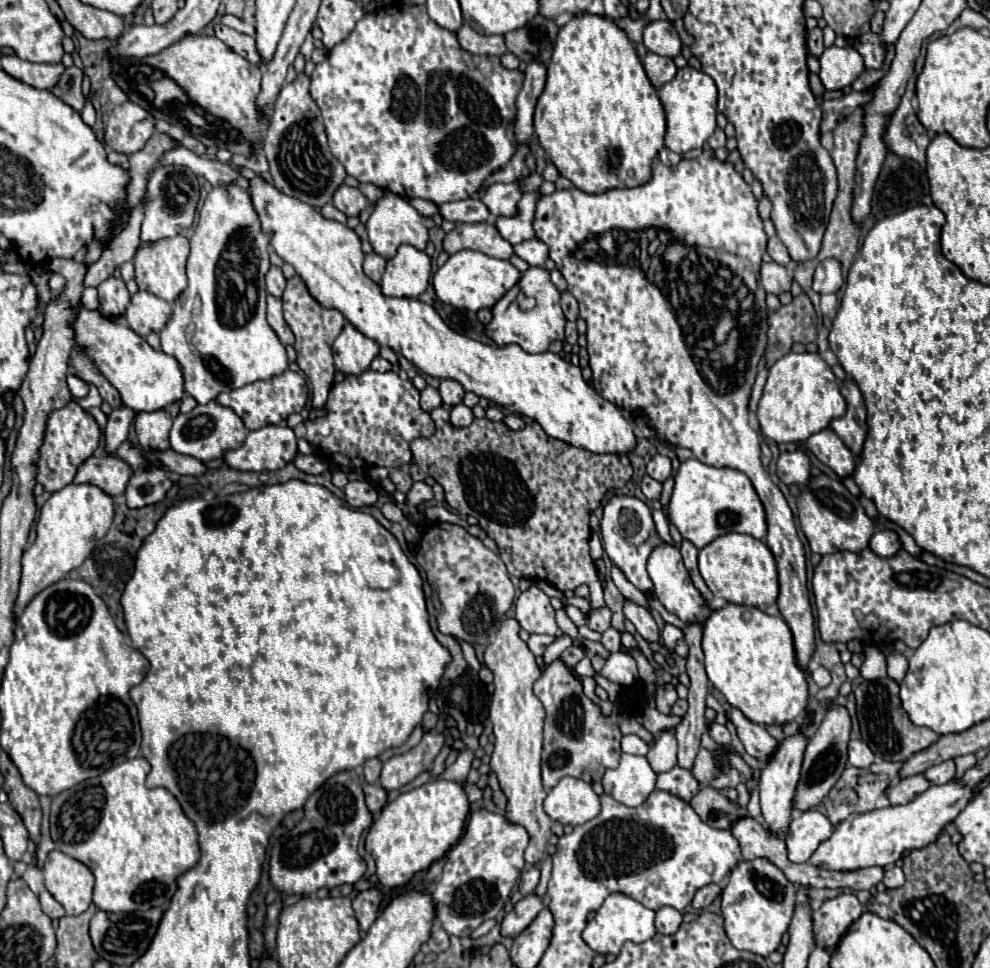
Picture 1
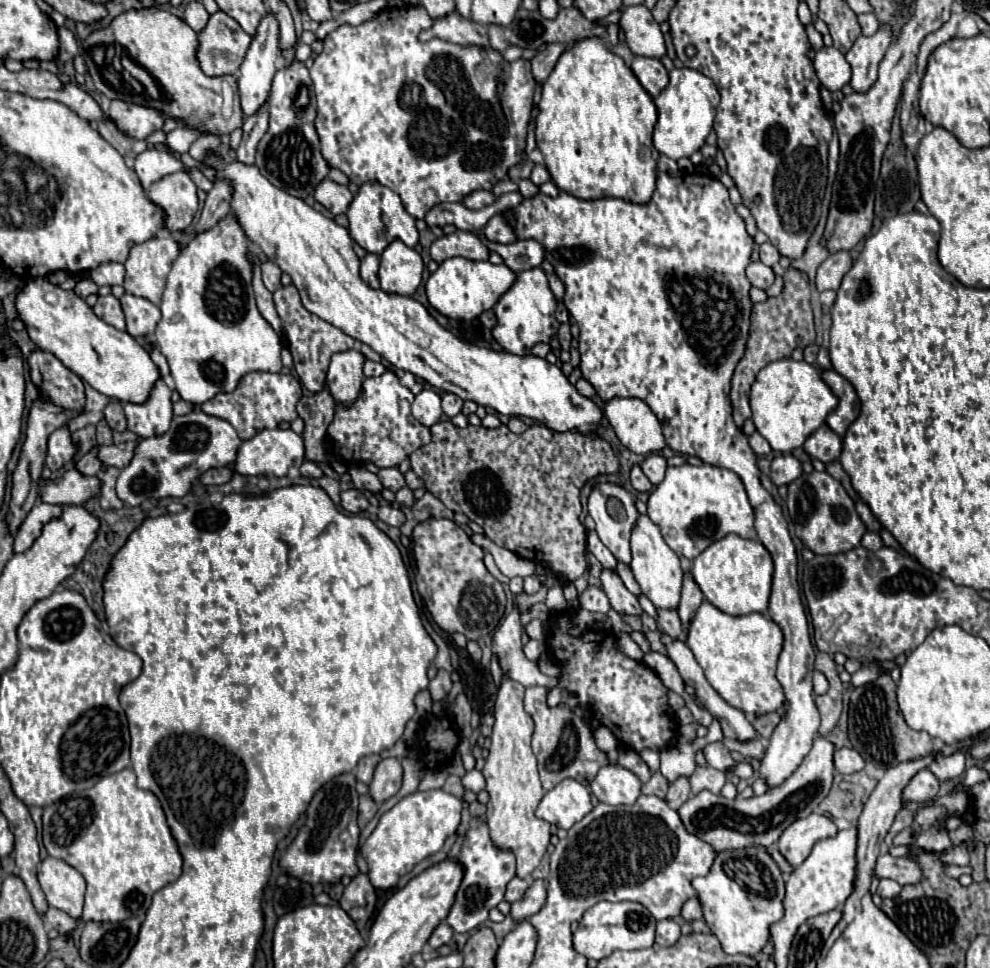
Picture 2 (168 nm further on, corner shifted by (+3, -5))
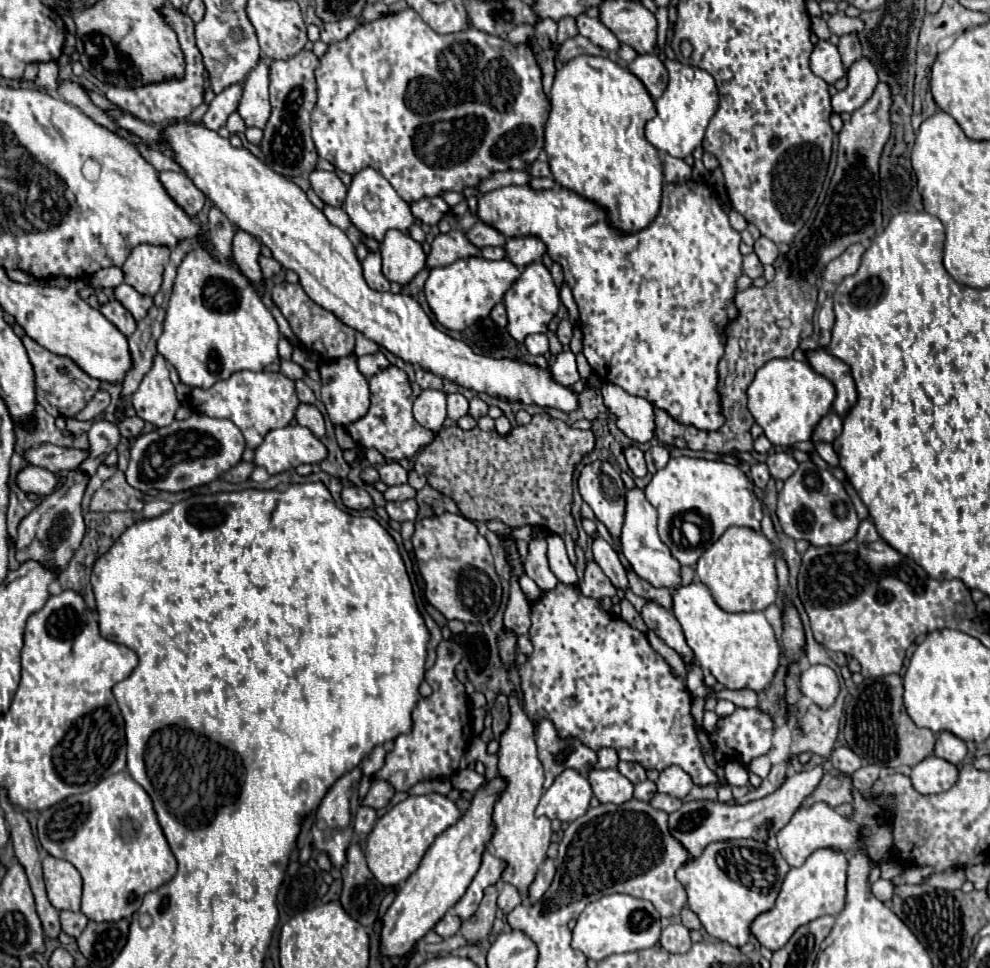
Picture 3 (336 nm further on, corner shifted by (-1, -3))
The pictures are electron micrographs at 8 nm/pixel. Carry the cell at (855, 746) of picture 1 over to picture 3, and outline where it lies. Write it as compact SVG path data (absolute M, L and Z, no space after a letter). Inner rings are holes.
M835 748L831 754L831 762L839 772L853 774L863 766L863 760L851 748Z

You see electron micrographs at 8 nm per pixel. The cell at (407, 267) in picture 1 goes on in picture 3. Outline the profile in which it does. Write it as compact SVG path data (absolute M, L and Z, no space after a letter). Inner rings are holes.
M399 230L387 232L381 244L381 256L383 276L399 286L407 286L425 268L423 246Z

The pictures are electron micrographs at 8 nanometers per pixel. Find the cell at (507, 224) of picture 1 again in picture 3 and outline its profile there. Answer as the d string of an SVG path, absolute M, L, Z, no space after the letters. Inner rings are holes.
M477 220L475 226L467 232L467 238L469 238L477 248L483 248L483 246L503 246L505 240L507 240L499 230L491 228L489 224L485 224L485 222L481 222L481 220Z

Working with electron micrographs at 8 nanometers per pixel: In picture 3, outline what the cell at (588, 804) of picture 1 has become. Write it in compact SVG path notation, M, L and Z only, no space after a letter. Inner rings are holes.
M567 770L555 778L549 790L545 790L537 806L537 816L547 816L551 820L557 816L561 822L573 822L587 812L591 798L593 792L587 778L575 770Z

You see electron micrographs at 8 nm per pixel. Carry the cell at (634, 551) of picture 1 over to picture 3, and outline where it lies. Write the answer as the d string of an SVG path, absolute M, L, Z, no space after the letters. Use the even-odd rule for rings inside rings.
M593 462L581 470L579 492L593 508L599 522L603 522L613 538L621 538L625 520L627 488L621 474L609 462Z

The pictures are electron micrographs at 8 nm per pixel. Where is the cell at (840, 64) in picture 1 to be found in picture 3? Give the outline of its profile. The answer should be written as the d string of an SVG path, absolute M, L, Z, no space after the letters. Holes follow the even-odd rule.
M827 40L817 42L811 54L811 70L815 76L823 78L827 84L835 84L837 80L841 80L847 74L837 46L833 46Z

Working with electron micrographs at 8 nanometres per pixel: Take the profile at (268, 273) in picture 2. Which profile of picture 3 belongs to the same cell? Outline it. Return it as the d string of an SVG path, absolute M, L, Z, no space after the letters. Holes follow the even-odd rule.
M261 256L261 258L259 258L259 264L261 264L261 270L263 270L263 276L269 278L269 280L281 272L281 264L279 264L275 258L265 258L265 256Z

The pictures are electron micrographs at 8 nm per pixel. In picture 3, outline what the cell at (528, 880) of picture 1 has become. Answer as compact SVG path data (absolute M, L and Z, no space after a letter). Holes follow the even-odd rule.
M503 884L501 890L499 890L499 900L497 900L497 906L509 914L515 906L519 906L523 900L521 900L521 894L519 890L513 886L513 884Z

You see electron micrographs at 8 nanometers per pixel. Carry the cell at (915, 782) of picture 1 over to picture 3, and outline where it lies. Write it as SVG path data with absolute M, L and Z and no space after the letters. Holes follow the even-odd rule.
M929 756L917 766L913 766L909 778L919 794L939 794L951 788L951 784L955 784L957 766L947 764L937 756Z

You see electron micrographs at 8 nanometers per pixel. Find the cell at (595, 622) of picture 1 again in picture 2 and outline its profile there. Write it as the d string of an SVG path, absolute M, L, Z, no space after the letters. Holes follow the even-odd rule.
M591 584L583 590L583 594L579 594L579 604L589 612L599 612L599 614L605 614L611 610L607 594L603 594L599 586L591 586Z

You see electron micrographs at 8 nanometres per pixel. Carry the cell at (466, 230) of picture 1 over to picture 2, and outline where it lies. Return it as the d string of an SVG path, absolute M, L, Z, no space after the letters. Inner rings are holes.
M463 230L445 234L431 244L431 258L437 264L441 264L447 258L455 258L455 256L469 258L469 260L487 260L489 248L477 234L463 232Z

